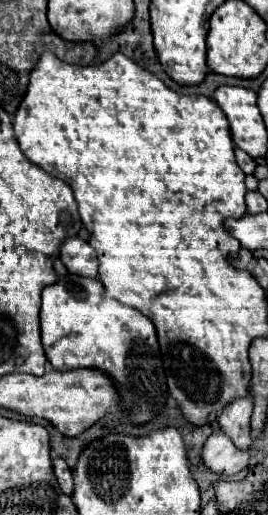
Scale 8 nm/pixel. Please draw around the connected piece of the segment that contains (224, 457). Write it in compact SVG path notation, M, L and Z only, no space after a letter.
M217 431L209 435L205 441L205 447L201 451L203 463L215 471L215 473L225 473L225 475L235 475L243 469L247 469L251 461L251 449L239 451L223 431Z

